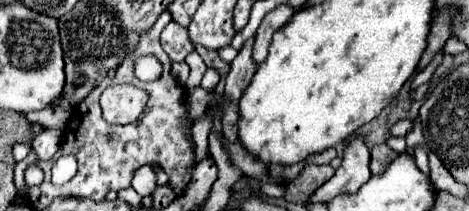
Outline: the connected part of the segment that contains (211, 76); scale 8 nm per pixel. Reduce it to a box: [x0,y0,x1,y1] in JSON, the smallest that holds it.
[200,68,220,90]

